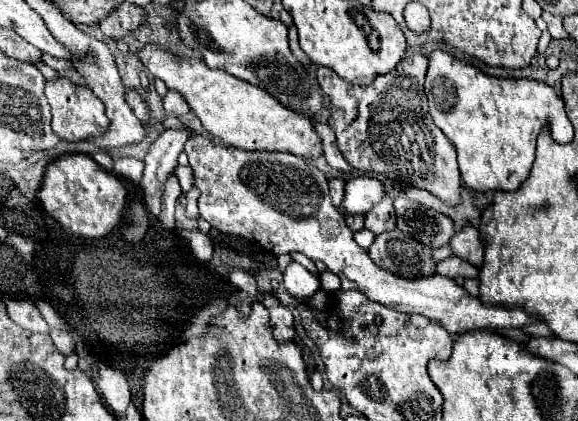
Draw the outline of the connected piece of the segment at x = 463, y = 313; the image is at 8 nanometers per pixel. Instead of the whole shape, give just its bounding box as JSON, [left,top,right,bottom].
[186,136,542,334]

